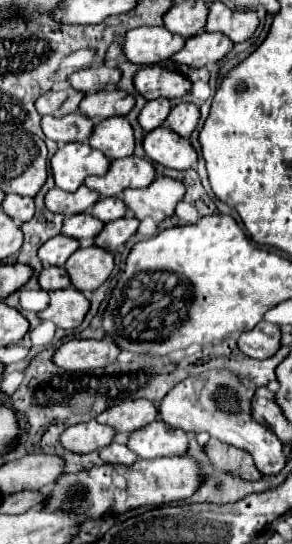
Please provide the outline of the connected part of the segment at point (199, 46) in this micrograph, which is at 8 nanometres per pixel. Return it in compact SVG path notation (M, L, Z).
M202 32L194 38L188 38L186 46L178 54L174 54L172 60L178 64L186 64L190 68L204 68L220 62L232 48L234 42L230 42L226 34Z

